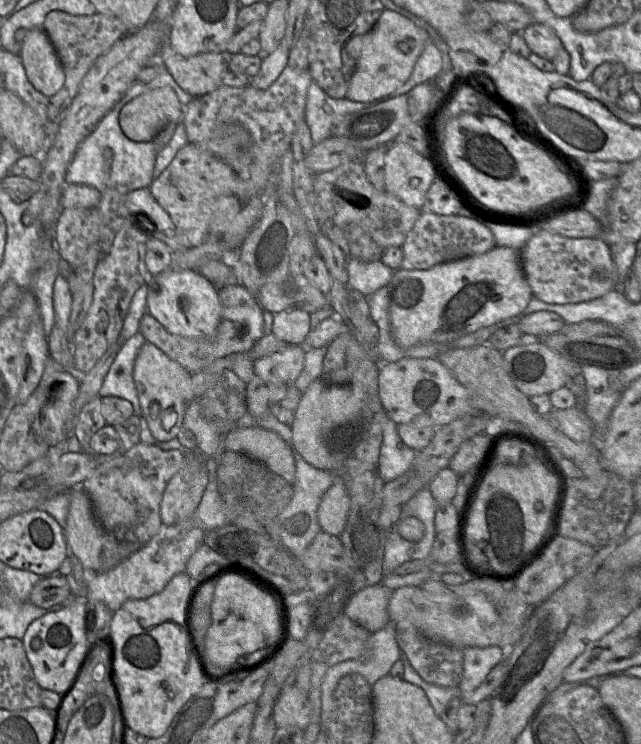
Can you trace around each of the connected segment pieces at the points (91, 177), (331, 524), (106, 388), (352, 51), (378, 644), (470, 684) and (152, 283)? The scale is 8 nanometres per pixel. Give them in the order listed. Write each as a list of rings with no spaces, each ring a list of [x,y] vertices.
[[[161,65],[161,72],[151,82],[133,83],[120,102],[106,114],[78,147],[67,170],[66,184],[85,184],[99,191],[109,187],[122,187],[129,190],[148,188],[153,179],[169,166],[177,152],[188,143],[184,126],[181,123],[177,125],[170,142],[156,156],[156,147],[152,141],[134,142],[124,135],[119,125],[119,114],[121,109],[133,99],[164,86],[169,86],[175,91],[183,106],[194,98],[177,85],[165,65]]]
[[[334,478],[321,497],[317,519],[321,530],[339,536],[344,528],[350,500],[344,486]]]
[[[138,331],[121,344],[98,391],[100,398],[116,396],[129,401],[137,417],[140,417],[142,412],[133,379],[133,370],[137,354],[145,342],[146,339]]]
[[[384,9],[369,32],[355,36],[346,44],[348,55],[355,62],[346,97],[351,101],[370,102],[395,91],[410,77],[429,41],[425,29],[395,11]]]
[[[392,624],[371,633],[370,659],[343,661],[326,671],[321,684],[321,711],[332,711],[333,693],[343,676],[359,674],[373,686],[377,680],[389,675],[393,664],[400,659],[401,650]]]
[[[499,646],[467,647],[463,651],[464,669],[458,686],[459,696],[471,694],[496,664],[506,660],[506,650]]]
[[[170,268],[152,276],[147,286],[147,312],[170,333],[188,338],[215,334],[221,320],[218,288],[199,271]]]

